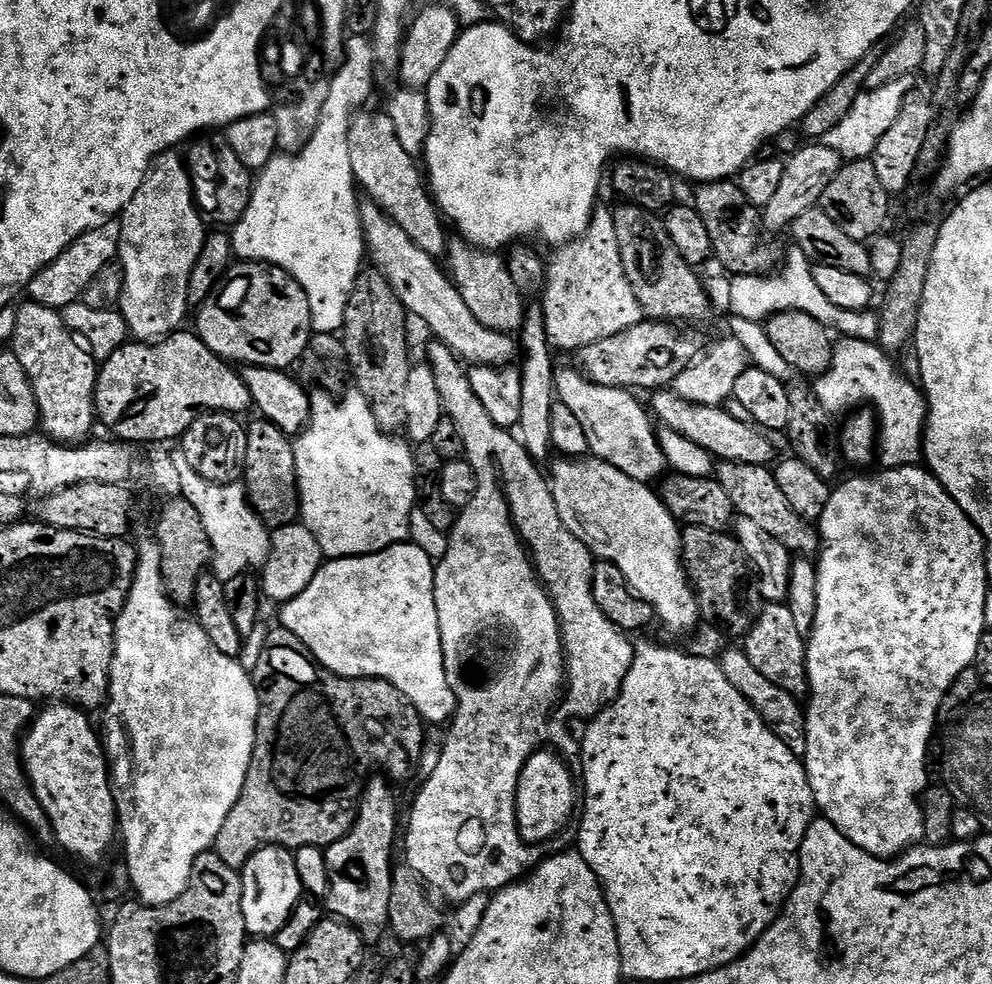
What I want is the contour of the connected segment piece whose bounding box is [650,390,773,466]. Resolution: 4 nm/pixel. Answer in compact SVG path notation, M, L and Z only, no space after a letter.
M656 390L651 393L651 396L651 415L663 427L674 430L674 434L682 434L682 438L690 438L694 446L702 446L702 450L709 452L717 461L765 466L773 463L772 444L767 440L769 437L759 427L746 422L738 422L737 419L732 418L724 406L715 408L691 404L671 390Z

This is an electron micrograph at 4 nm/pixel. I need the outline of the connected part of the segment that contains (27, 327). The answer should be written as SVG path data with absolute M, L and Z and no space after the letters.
M24 302L16 308L18 323L14 326L10 351L22 362L22 370L26 370L28 380L34 390L34 398L38 402L40 411L39 427L43 435L49 440L56 441L57 444L67 444L69 446L79 445L87 441L93 435L92 420L97 419L96 415L96 373L98 371L98 361L87 347L77 337L69 332L64 325L63 315L55 308L47 308L41 304Z

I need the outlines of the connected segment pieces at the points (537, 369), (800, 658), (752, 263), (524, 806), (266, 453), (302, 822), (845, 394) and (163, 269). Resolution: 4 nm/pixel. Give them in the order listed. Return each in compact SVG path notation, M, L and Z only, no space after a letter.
M529 307L524 313L524 324L518 333L518 367L522 382L522 418L518 425L518 439L521 446L537 462L547 461L553 455L550 420L551 408L556 396L557 365L552 365L554 349L548 342L543 307Z
M765 603L760 610L760 616L754 622L747 636L742 640L742 651L750 658L750 663L764 677L774 682L778 690L786 690L786 694L797 698L807 697L808 671L806 670L806 638L798 634L798 626L794 622L794 614L790 614L787 603Z
M731 179L700 184L697 189L694 207L698 214L702 214L702 226L706 226L706 234L710 234L715 263L720 263L732 276L759 276L767 273L773 267L772 252L766 245L760 244L761 209L750 204L746 194L742 194L739 183Z
M541 750L524 764L516 787L517 826L520 839L535 846L556 840L558 833L569 825L576 810L574 780L563 760L555 751Z
M263 418L246 428L246 462L242 485L258 518L269 530L295 524L300 520L300 491L296 485L294 440L278 426Z
M279 626L273 628L273 632L267 633L258 666L251 669L252 681L260 692L260 713L250 770L246 774L242 794L238 794L238 802L234 802L230 814L226 814L226 822L222 822L222 830L218 830L214 845L218 858L222 858L226 866L237 870L243 869L259 848L269 848L271 844L293 850L324 850L329 844L338 842L352 831L356 813L360 810L360 798L375 773L372 771L381 768L389 772L384 774L393 781L410 779L412 772L414 776L420 767L426 743L425 720L408 701L406 694L385 680L353 678L350 686L346 686L350 690L336 690L334 686L336 708L286 708L294 692L302 686L298 682L306 684L306 672L316 672L316 659L301 640L294 638L294 634Z
M841 339L832 349L832 364L815 381L814 388L816 397L833 414L839 414L843 408L856 410L861 406L871 406L878 421L879 463L882 462L884 468L910 468L919 465L922 460L924 425L928 423L928 401L925 400L923 391L897 365L897 369L892 365L892 360L893 357L879 343L871 340Z
M179 151L164 152L152 161L148 177L142 182L138 194L124 207L120 221L120 254L118 263L124 270L124 289L118 311L124 316L129 333L137 341L155 342L171 336L181 327L184 315L190 311L188 283L190 270L202 254L206 235L205 217L198 207L198 200L192 197L192 180L189 165L179 156Z

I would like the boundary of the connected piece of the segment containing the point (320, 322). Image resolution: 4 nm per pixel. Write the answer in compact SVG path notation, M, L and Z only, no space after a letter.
M349 35L346 40L344 49L344 60L337 69L334 76L327 81L328 93L324 99L322 106L322 114L318 118L318 130L314 130L314 138L310 138L310 142L302 151L295 154L277 154L270 163L264 167L255 177L252 185L252 197L250 198L250 206L246 210L246 214L242 214L242 218L231 229L233 253L241 261L259 262L261 264L272 264L278 266L282 270L286 270L292 277L302 286L304 293L307 294L307 302L310 306L311 324L313 333L317 335L335 335L339 333L344 326L346 304L349 302L349 296L353 292L356 280L360 276L363 266L361 262L365 261L366 249L364 247L364 231L360 226L360 207L358 199L356 200L356 192L358 196L358 185L352 167L350 166L350 140L348 138L348 121L353 115L354 110L360 110L365 107L364 104L372 96L372 68L374 69L374 57L372 54L372 45L369 37Z

